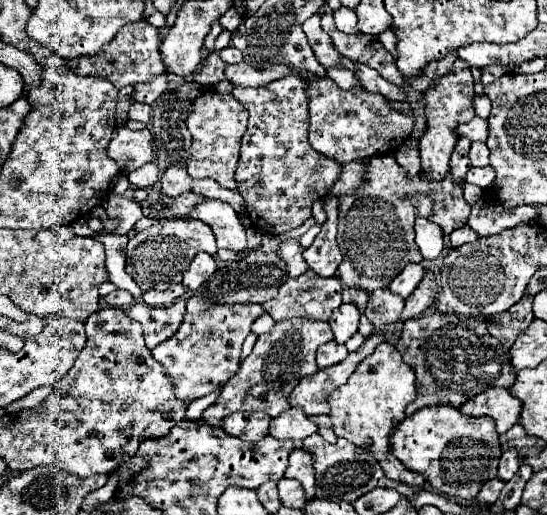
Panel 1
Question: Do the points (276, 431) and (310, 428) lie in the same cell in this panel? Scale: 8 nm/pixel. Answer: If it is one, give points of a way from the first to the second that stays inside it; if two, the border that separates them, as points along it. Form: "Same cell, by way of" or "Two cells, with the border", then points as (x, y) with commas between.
Same cell, by way of (293, 429)

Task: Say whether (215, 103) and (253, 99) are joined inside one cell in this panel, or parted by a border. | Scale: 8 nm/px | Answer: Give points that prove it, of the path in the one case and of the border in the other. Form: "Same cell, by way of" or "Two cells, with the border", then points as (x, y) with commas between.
Two cells, with the border (232, 93), (249, 111), (248, 126), (241, 140), (240, 158), (234, 175), (235, 180), (238, 181)

